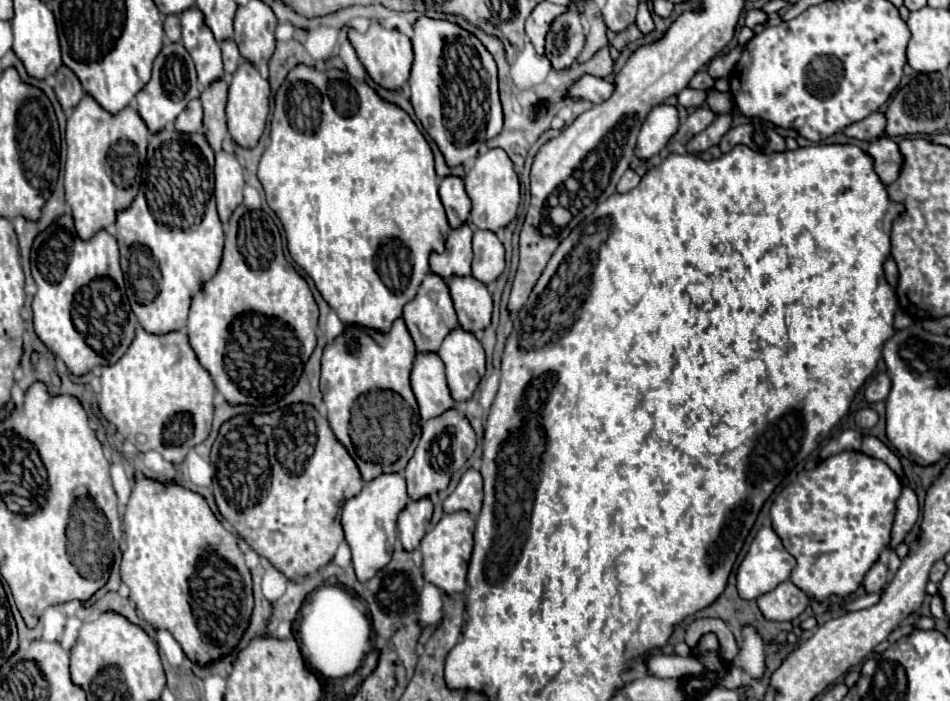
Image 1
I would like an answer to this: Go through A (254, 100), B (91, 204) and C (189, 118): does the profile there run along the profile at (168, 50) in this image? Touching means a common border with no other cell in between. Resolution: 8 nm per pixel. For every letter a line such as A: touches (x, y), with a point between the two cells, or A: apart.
A: apart
B: touches (142, 118)
C: touches (184, 107)

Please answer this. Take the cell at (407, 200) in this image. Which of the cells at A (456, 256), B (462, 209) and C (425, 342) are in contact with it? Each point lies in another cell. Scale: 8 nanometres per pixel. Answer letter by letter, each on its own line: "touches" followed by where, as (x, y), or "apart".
A: touches (438, 251)
B: touches (443, 204)
C: touches (415, 294)

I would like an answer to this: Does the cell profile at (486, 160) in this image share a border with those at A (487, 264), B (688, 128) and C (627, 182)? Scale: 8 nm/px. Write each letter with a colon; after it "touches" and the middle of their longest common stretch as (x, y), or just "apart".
A: touches (485, 228)
B: apart
C: apart

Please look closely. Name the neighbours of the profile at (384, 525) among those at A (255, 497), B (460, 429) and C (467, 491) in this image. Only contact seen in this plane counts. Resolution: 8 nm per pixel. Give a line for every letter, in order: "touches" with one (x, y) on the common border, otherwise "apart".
A: touches (341, 509)
B: touches (405, 484)
C: apart

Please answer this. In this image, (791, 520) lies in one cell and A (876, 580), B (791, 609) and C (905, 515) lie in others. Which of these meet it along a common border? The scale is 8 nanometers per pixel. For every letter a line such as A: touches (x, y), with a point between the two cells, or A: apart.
A: touches (868, 570)
B: touches (800, 588)
C: touches (894, 514)

